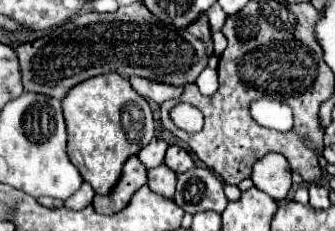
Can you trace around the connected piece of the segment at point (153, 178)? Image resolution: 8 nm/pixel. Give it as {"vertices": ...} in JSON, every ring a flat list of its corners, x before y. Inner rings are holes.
{"vertices":[[159,165,155,169,149,169,149,189,153,193,159,193,163,197,171,197,175,193,175,181,177,175,167,167,167,165]]}

